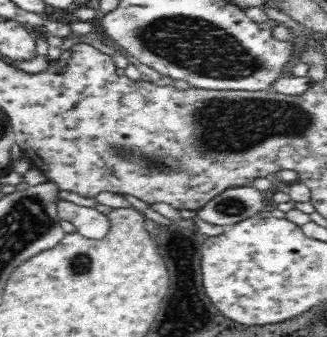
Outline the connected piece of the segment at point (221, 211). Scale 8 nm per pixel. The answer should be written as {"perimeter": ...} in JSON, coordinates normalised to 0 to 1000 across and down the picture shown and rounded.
{"perimeter":[[[706,555],[636,596],[612,623],[599,626],[602,644],[639,668],[706,674],[789,638],[804,620],[798,567],[780,555]]]}

